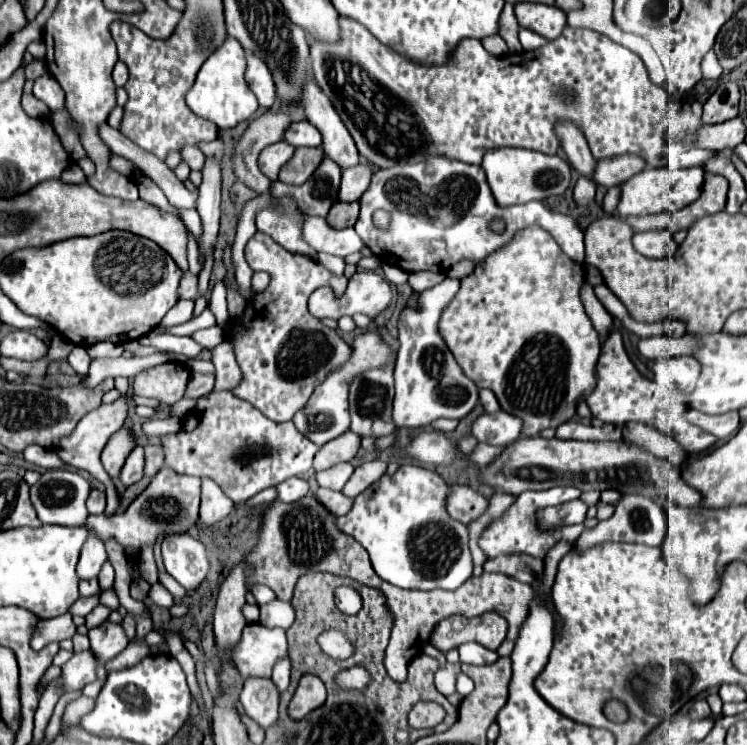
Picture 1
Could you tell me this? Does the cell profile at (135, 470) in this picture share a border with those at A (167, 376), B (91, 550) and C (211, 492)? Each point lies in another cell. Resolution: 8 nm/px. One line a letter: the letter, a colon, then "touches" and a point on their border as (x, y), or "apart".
A: apart
B: apart
C: apart

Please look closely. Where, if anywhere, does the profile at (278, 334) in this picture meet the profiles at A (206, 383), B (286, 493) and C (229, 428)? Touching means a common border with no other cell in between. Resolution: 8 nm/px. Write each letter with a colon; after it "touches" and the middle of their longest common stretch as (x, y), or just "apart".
A: apart
B: apart
C: touches (258, 409)

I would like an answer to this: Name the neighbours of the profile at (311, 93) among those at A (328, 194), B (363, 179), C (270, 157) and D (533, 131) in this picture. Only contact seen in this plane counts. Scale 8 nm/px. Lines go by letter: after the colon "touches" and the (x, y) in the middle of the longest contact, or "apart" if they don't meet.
A: touches (333, 161)
B: touches (353, 165)
C: apart
D: touches (339, 116)

